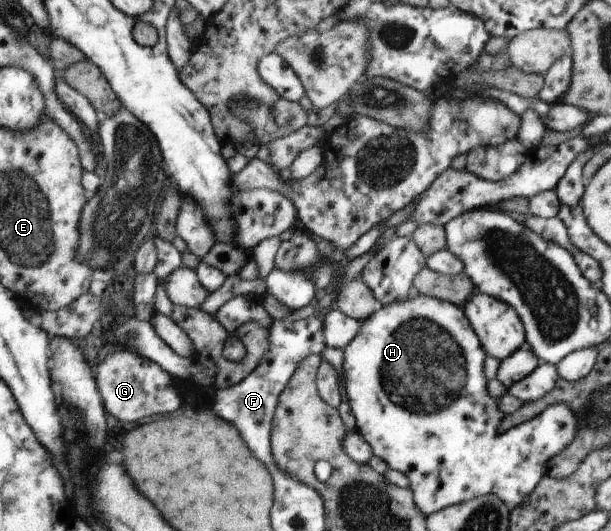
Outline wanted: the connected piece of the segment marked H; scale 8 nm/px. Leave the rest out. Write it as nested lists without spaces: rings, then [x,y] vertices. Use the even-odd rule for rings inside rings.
[[[410,292],[409,298],[404,301],[388,303],[381,307],[381,310],[371,314],[369,318],[362,320],[362,326],[358,335],[344,347],[344,361],[341,364],[345,375],[340,381],[344,381],[344,388],[348,395],[348,406],[350,412],[356,420],[355,430],[370,447],[372,455],[382,459],[386,466],[396,470],[406,476],[410,485],[408,488],[413,492],[413,501],[424,515],[435,514],[447,506],[466,502],[484,495],[496,495],[498,499],[505,504],[508,509],[521,506],[525,500],[528,500],[529,494],[541,479],[543,474],[544,463],[557,455],[572,441],[574,429],[576,429],[576,419],[574,419],[571,410],[563,403],[546,407],[541,413],[517,426],[505,431],[503,434],[496,433],[498,421],[500,421],[500,411],[496,409],[494,399],[486,393],[486,381],[482,372],[484,362],[484,351],[481,343],[477,339],[476,333],[473,332],[472,325],[466,320],[465,313],[461,307],[456,307],[452,303],[434,299],[429,296],[418,295]]]

